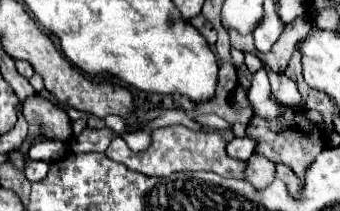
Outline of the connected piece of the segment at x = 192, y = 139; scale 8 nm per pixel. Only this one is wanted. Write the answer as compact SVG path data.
M182 124L158 128L152 132L152 146L144 152L132 152L122 138L114 138L106 150L114 162L124 164L126 168L140 172L144 176L170 176L178 170L212 170L224 178L242 178L246 162L234 160L226 154L226 142L220 132L196 132Z

